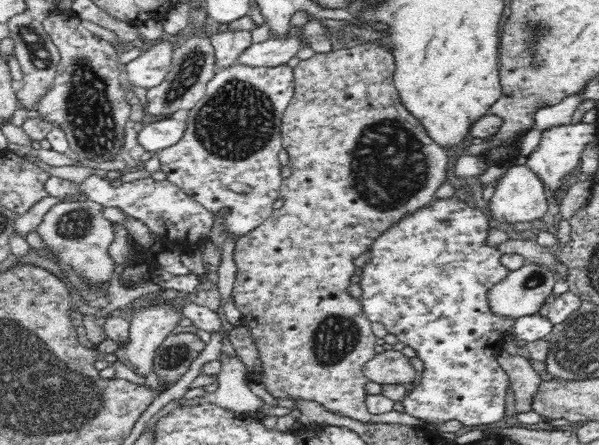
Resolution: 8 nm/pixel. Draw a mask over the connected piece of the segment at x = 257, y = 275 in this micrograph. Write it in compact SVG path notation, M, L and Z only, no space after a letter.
M377 41L364 42L350 48L343 48L328 53L316 53L306 60L300 60L293 68L295 81L295 92L290 105L285 109L282 116L281 133L284 162L292 170L287 178L282 180L281 199L284 206L272 212L262 225L258 225L252 231L238 236L234 250L234 262L236 263L236 279L231 297L233 297L236 309L241 313L241 325L245 325L250 330L250 335L259 351L261 374L249 374L248 380L253 383L263 383L266 391L272 397L305 400L322 405L332 413L339 413L342 417L349 417L356 421L374 422L387 420L390 424L403 424L421 427L423 422L411 415L404 413L388 413L383 418L372 415L366 406L366 383L369 379L362 373L362 367L374 359L377 353L376 335L372 332L370 320L366 318L362 304L358 298L353 297L348 290L352 284L352 275L358 273L359 269L352 263L363 253L368 251L370 243L382 235L390 225L398 223L402 217L410 215L412 211L418 211L422 207L430 205L436 199L436 191L446 183L446 172L448 171L448 155L446 149L435 143L430 137L425 127L420 124L416 116L406 109L400 102L400 94L393 82L395 70L395 59L389 47L384 47Z

